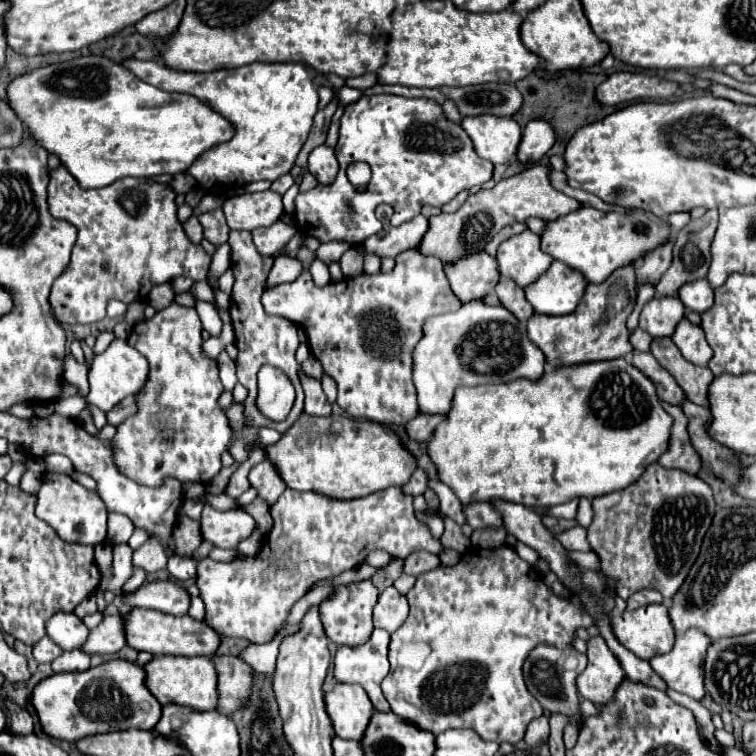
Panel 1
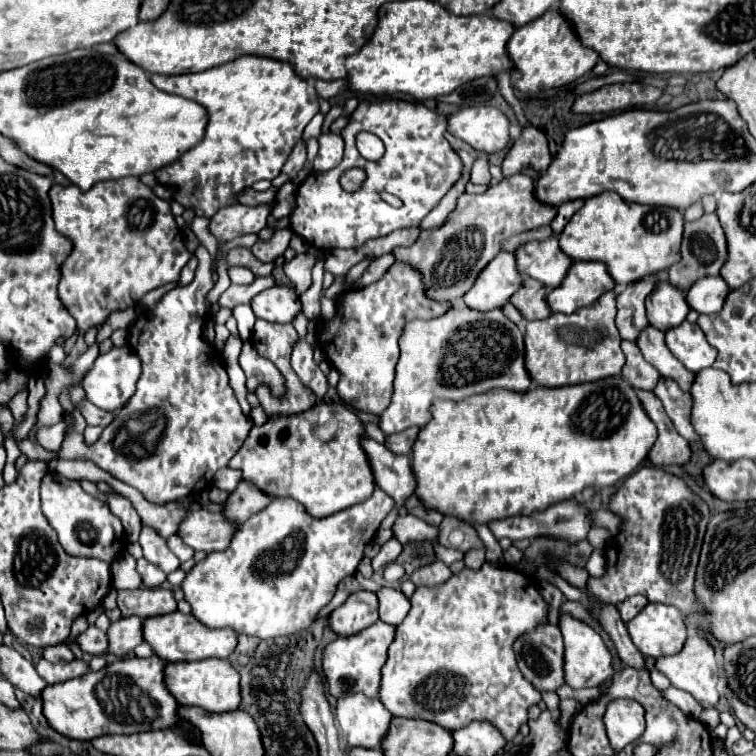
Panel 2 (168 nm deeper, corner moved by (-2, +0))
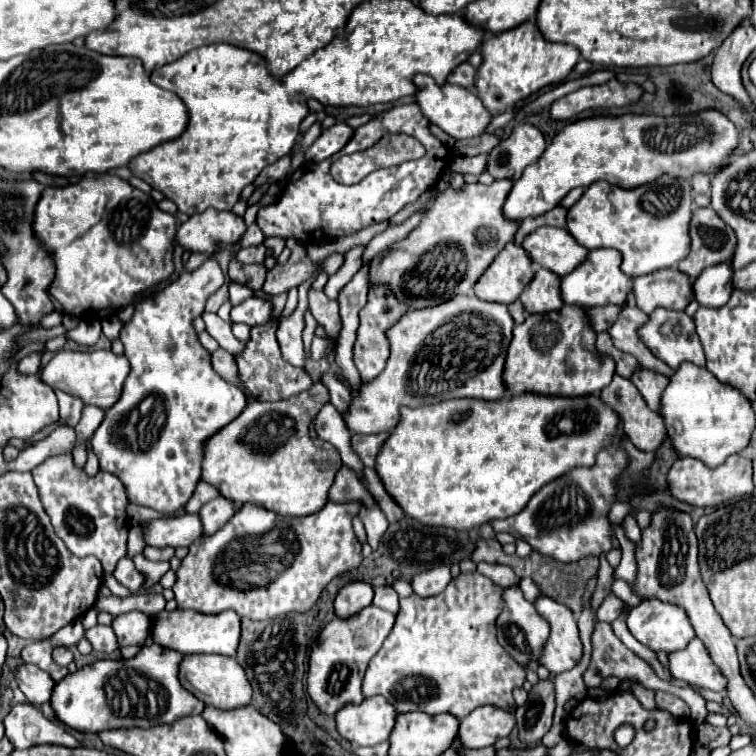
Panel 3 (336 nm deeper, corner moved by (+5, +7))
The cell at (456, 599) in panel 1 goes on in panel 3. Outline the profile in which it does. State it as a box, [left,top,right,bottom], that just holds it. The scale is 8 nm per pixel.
[362,573,526,719]

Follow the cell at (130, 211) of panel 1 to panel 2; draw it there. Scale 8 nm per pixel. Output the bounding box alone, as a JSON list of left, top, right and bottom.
[49,176,193,330]

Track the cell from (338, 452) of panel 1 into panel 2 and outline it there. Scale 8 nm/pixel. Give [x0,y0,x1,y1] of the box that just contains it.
[229,402,375,518]

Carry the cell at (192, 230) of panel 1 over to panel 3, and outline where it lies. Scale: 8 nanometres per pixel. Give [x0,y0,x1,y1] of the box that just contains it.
[94,259,246,515]

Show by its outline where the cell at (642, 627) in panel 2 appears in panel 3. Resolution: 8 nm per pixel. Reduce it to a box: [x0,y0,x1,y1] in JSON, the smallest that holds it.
[628,599,696,653]

